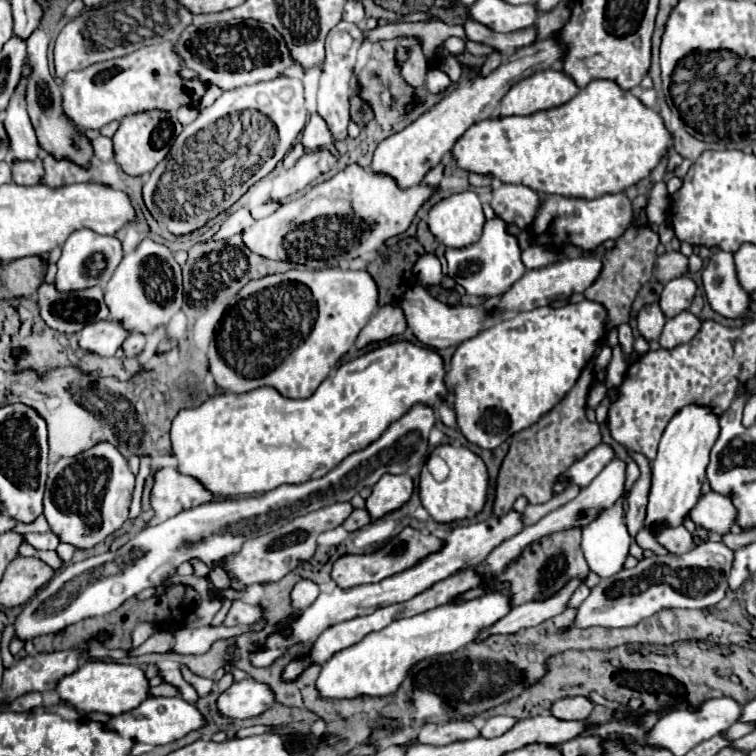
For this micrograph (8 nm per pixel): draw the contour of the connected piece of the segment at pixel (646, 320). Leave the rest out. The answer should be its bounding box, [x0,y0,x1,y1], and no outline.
[638,304,666,342]

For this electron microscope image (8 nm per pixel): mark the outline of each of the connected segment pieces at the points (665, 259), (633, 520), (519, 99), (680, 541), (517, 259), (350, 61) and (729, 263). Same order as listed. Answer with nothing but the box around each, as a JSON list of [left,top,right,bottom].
[[654,250,688,284],[626,452,652,536],[500,70,578,114],[650,524,694,554],[446,216,526,298],[318,22,364,142],[702,250,748,318]]

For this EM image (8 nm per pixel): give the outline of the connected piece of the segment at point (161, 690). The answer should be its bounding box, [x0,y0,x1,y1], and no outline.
[150,682,182,696]

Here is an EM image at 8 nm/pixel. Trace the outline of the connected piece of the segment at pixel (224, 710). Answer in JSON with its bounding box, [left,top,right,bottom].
[216,678,274,718]

